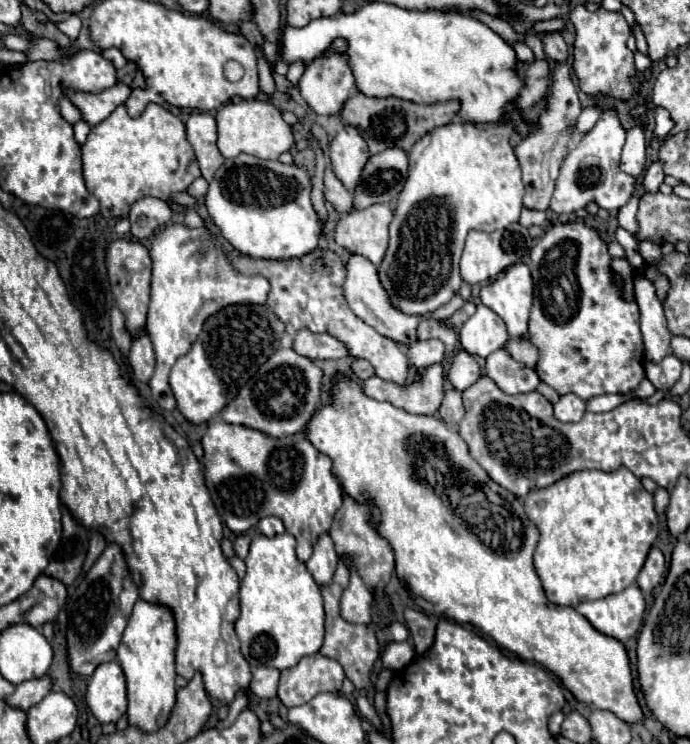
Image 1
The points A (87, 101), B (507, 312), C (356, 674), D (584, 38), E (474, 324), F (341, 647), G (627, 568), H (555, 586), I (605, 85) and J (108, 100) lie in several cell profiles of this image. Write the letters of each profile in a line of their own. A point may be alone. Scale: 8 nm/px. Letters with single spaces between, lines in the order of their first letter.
A J
B
C F
D I
E
G H

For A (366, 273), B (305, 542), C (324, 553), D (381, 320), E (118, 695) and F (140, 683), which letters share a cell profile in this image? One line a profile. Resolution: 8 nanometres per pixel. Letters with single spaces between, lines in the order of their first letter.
A D
B
C
E
F

